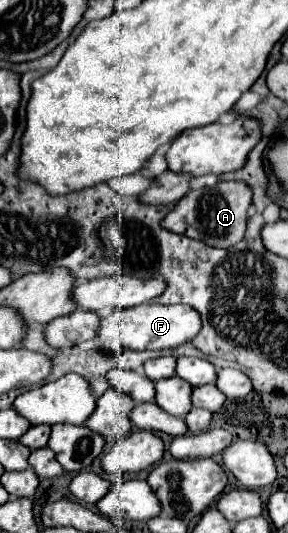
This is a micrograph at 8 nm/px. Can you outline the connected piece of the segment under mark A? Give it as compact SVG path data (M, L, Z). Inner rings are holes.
M222 181L216 187L202 187L188 191L176 205L174 209L162 219L162 227L186 235L190 239L202 241L210 247L222 247L228 249L242 241L244 231L246 231L246 211L252 203L252 191L246 183L242 181Z

